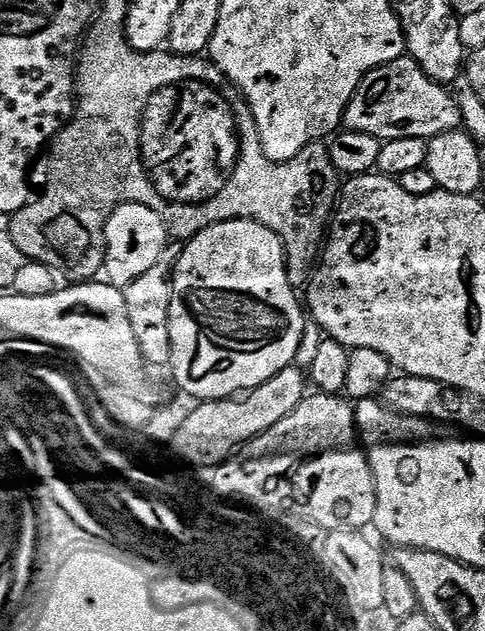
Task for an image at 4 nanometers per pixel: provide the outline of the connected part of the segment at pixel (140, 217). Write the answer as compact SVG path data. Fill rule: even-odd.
M148 203L121 204L111 214L105 227L105 267L103 276L108 283L124 290L135 278L147 274L151 266L158 264L166 255L165 247L171 244L169 227L163 222L161 212Z

